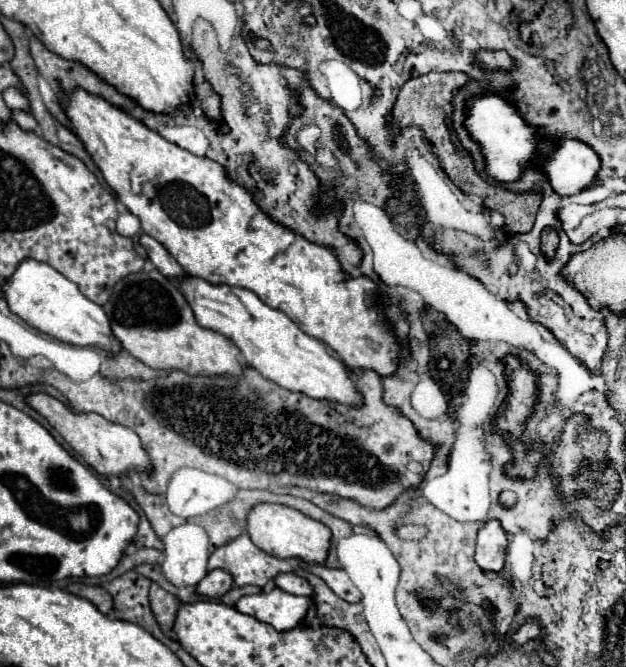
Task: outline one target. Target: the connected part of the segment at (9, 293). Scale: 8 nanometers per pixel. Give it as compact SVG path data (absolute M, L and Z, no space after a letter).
M24 258L14 274L4 280L2 292L12 314L60 342L68 342L74 346L98 346L110 352L120 350L120 344L112 336L110 322L102 306L88 300L74 282L70 282L46 262Z

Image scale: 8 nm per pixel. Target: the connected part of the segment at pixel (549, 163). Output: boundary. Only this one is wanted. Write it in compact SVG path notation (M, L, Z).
M560 140L552 156L544 160L544 172L560 196L572 196L586 190L598 168L600 158L596 152L578 140Z

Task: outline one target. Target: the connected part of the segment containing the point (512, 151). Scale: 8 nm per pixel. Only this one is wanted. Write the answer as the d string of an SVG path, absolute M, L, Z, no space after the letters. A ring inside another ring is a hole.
M484 94L484 96L476 96L474 100L468 102L468 120L466 120L466 128L470 132L470 136L480 142L486 164L488 164L488 174L492 178L496 178L498 182L514 182L520 178L522 168L530 162L530 158L534 156L534 148L536 148L536 136L534 136L534 128L530 128L516 112L516 108L512 108L506 100L502 100L496 94Z

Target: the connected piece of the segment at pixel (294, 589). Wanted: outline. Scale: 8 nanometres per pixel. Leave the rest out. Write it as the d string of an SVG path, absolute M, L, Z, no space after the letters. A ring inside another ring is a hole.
M286 572L286 574L280 574L276 576L274 584L290 594L298 594L298 596L312 596L312 586L306 578L294 574L294 572Z

